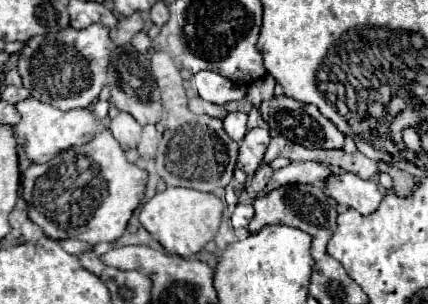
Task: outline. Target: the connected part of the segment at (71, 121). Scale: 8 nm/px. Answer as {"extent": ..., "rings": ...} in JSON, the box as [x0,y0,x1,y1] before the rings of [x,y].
{"extent":[16,96,98,162],"rings":[[[32,96],[18,102],[16,108],[22,116],[20,124],[16,124],[16,136],[24,140],[24,152],[30,162],[48,162],[62,150],[68,150],[72,146],[84,146],[96,136],[98,130],[98,120],[88,108],[62,112],[56,106],[44,104]]]}

